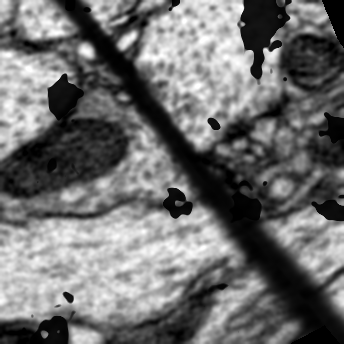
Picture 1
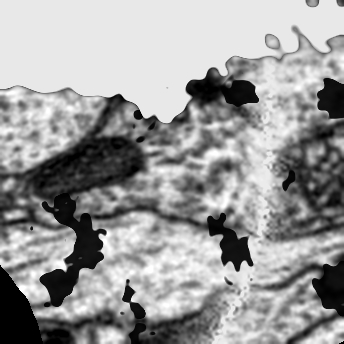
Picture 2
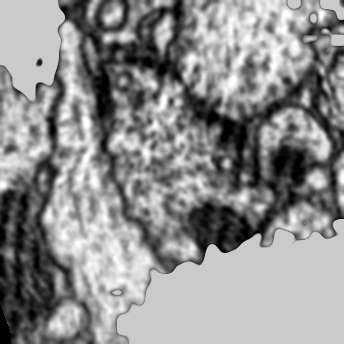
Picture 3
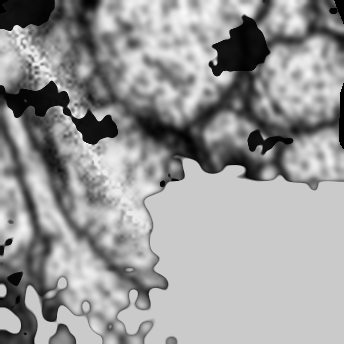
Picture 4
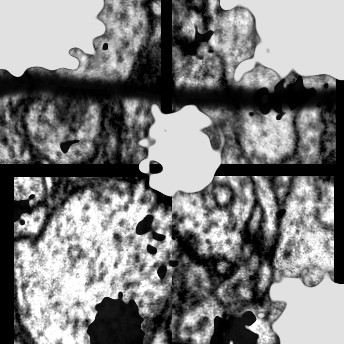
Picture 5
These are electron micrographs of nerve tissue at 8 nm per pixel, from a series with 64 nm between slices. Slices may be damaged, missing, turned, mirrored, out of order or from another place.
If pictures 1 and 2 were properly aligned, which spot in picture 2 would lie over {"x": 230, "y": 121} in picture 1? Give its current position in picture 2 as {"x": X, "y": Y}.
{"x": 305, "y": 126}

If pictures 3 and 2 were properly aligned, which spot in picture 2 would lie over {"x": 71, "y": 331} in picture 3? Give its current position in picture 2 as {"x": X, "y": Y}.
{"x": 96, "y": 332}

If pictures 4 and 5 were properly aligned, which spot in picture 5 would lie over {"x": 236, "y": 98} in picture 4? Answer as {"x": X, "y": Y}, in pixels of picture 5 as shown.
{"x": 71, "y": 182}

